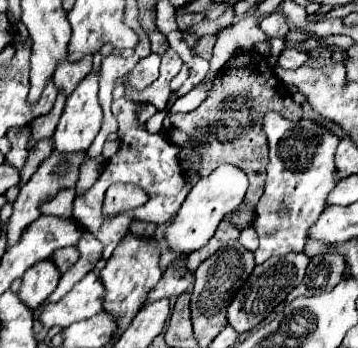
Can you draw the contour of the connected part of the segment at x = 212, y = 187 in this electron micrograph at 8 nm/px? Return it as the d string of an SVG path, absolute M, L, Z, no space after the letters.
M220 165L210 177L202 177L192 187L180 211L174 215L172 223L166 229L168 249L176 255L190 255L202 249L214 237L220 221L242 203L246 189L248 189L248 177L244 171L236 169L234 165Z

